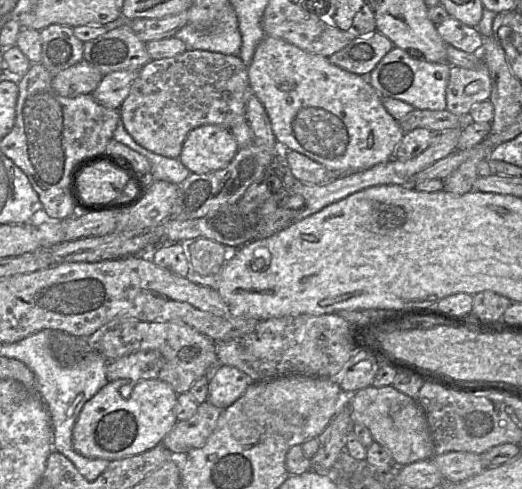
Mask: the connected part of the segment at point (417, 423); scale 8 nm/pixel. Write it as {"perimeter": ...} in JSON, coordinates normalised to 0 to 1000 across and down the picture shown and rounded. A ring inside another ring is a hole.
{"perimeter":[[[751,787],[695,793],[669,812],[674,867],[699,871],[715,900],[741,918],[761,955],[830,937],[831,908],[814,845],[797,816]]]}

